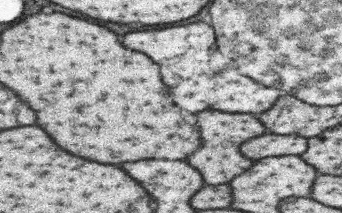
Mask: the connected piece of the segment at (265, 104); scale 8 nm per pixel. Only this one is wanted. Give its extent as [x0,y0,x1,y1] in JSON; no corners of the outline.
[123,23,279,113]

